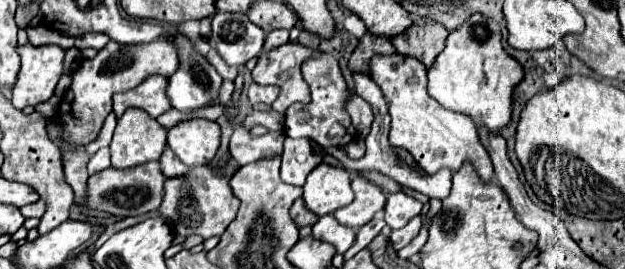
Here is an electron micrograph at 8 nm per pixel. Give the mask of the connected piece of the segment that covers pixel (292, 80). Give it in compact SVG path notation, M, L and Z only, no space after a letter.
M284 44L268 54L258 58L256 68L252 70L252 80L256 84L274 84L280 88L280 96L272 104L272 110L286 112L286 108L294 102L308 104L308 88L300 74L300 64L310 58L318 56L320 50L302 48L300 44Z

